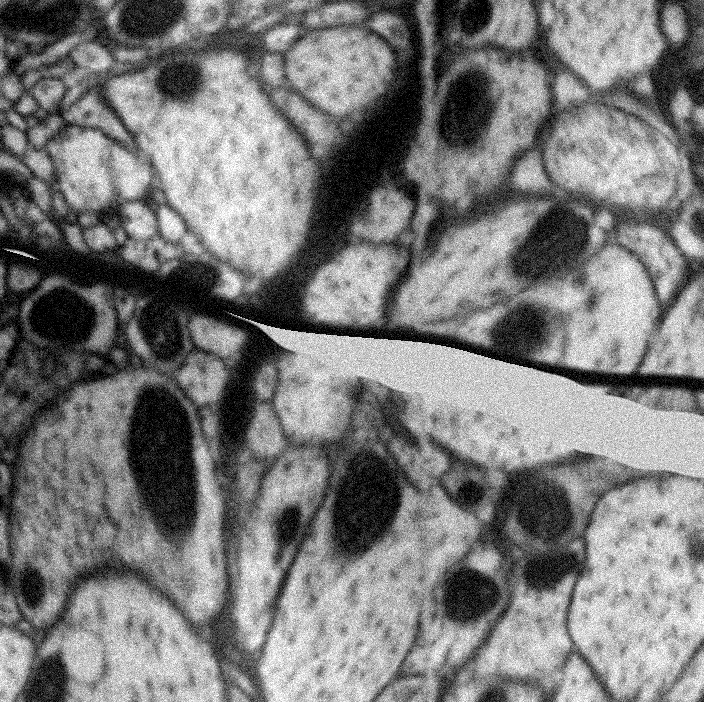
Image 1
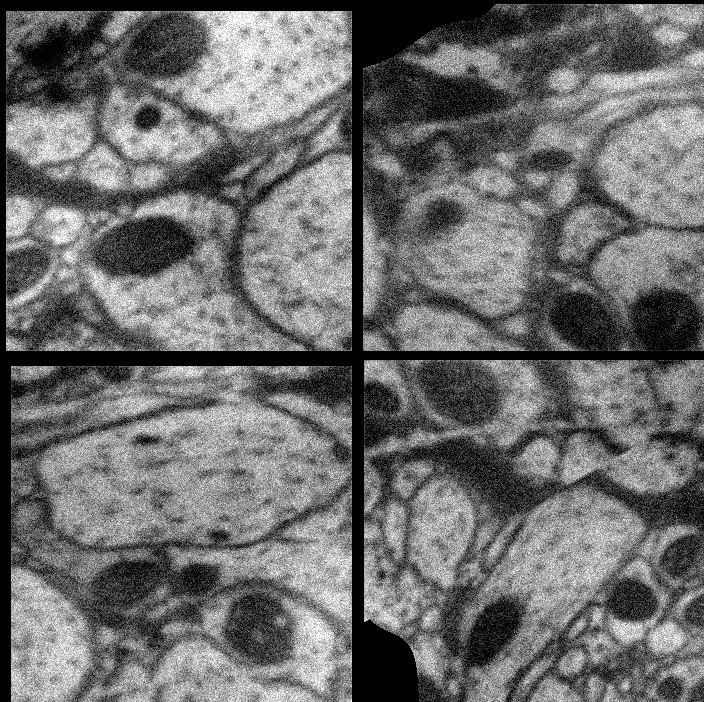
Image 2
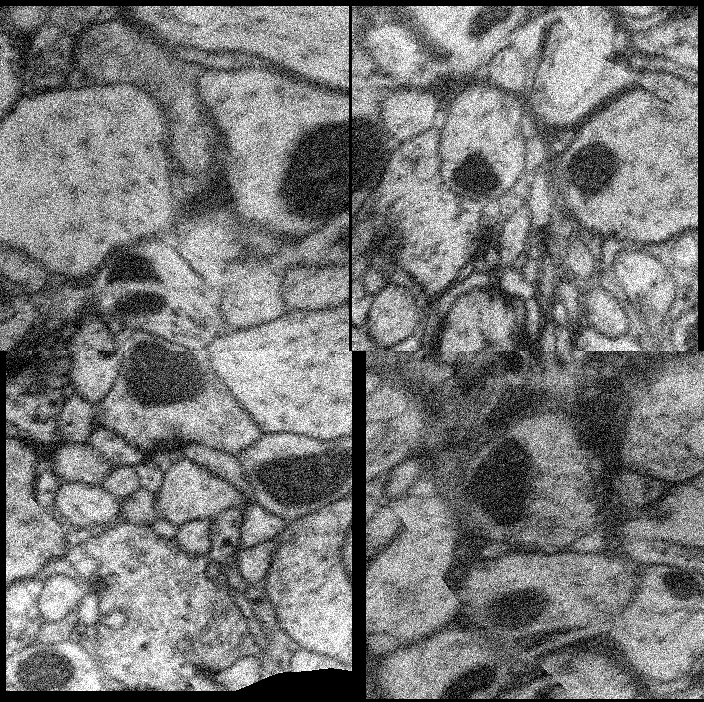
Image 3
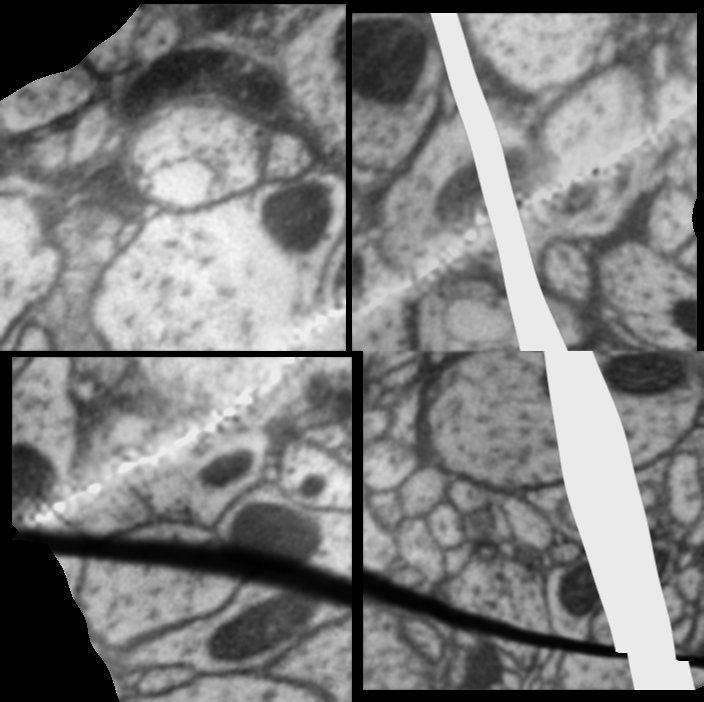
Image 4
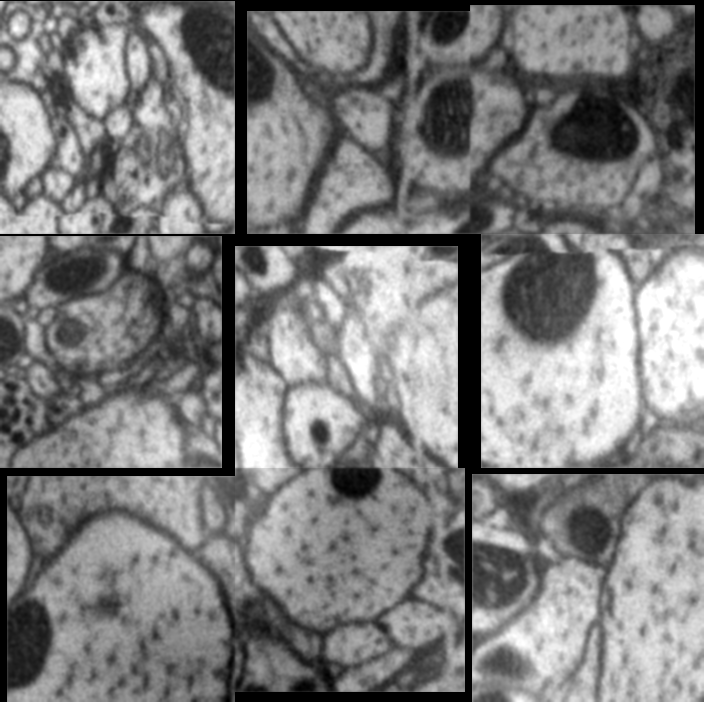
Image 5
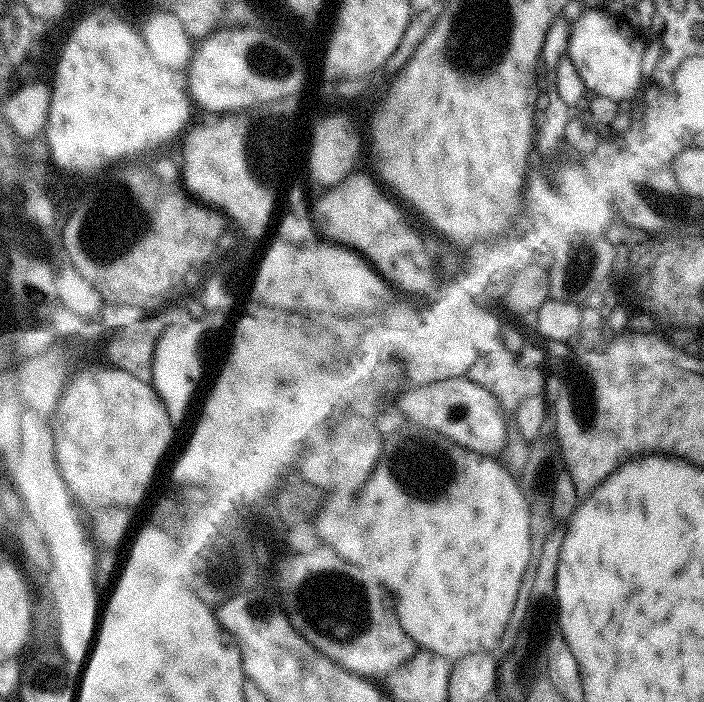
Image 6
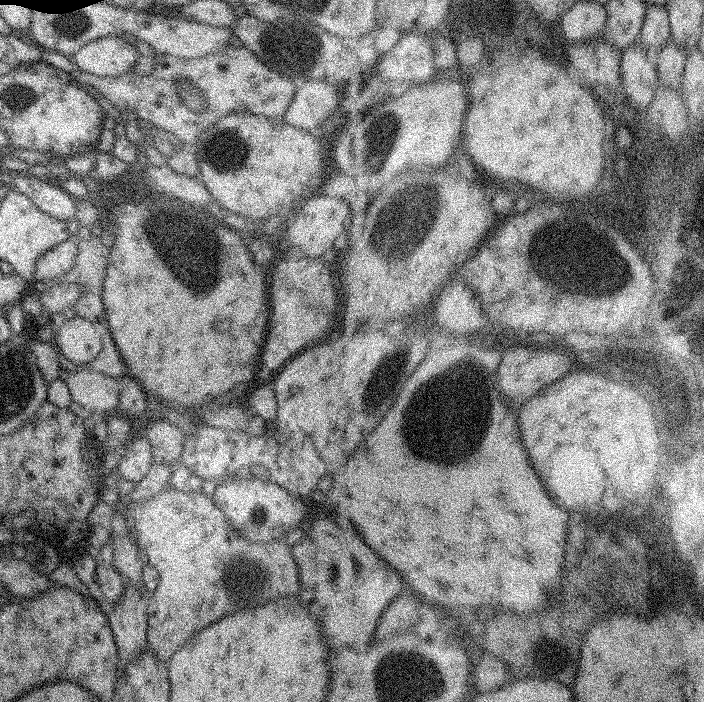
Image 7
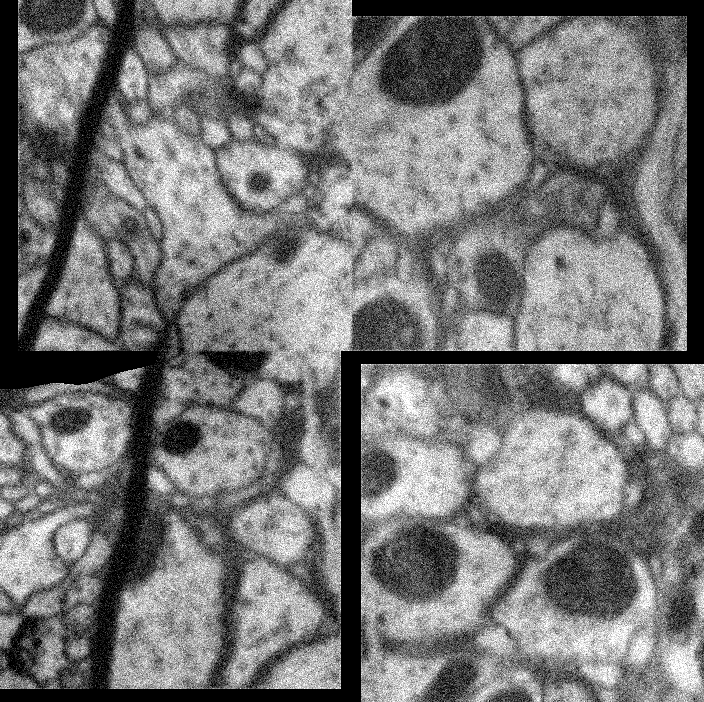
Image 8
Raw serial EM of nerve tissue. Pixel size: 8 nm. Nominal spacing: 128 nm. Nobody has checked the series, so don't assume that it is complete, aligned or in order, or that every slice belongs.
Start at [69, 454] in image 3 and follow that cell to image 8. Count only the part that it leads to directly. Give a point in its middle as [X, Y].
[154, 49]

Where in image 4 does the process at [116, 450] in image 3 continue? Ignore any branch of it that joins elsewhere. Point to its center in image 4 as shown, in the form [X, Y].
[386, 507]

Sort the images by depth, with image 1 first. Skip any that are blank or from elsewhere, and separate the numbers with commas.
1, 2, 6, 5, 8, 7, 4, 3

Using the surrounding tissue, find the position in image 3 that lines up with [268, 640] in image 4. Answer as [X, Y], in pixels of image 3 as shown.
[328, 479]

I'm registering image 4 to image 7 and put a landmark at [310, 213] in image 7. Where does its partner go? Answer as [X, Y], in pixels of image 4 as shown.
[586, 284]

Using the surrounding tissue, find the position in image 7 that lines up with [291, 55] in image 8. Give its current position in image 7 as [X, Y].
[301, 397]

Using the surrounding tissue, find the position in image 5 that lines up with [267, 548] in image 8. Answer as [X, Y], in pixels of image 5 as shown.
[356, 125]

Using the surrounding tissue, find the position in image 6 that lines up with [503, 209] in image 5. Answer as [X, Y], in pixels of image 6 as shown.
[225, 286]

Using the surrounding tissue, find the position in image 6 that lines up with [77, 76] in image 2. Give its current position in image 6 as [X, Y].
[375, 379]

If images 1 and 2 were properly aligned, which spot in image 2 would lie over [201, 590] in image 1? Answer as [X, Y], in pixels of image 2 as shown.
[198, 204]

